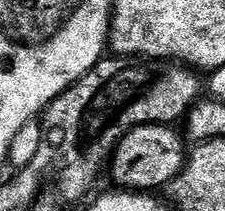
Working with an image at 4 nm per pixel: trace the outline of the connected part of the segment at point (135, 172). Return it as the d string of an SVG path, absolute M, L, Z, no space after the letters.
M146 123L132 129L122 140L108 164L108 175L118 182L117 186L135 193L154 193L169 186L184 169L188 154L187 140L174 132L173 126L164 123Z

